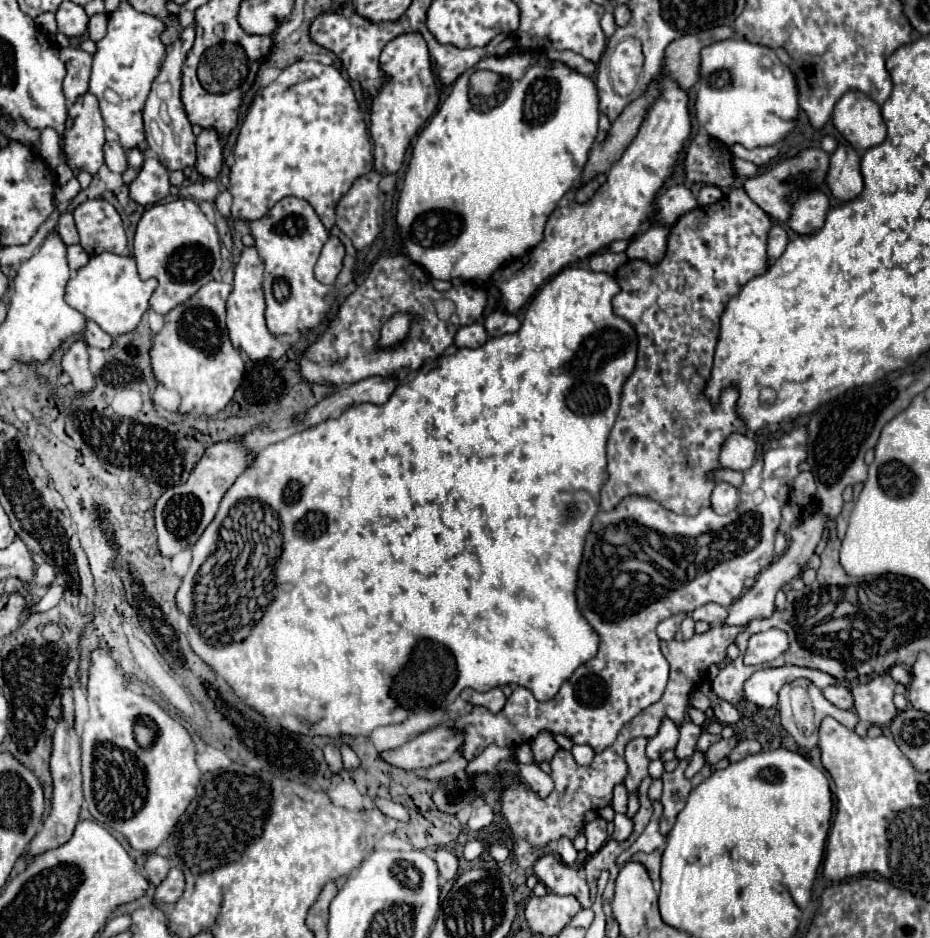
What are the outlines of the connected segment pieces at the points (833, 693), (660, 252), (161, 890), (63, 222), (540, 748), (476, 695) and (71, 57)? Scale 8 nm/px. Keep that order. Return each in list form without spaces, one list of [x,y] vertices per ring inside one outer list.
[[[842,684],[828,686],[828,688],[824,688],[822,692],[824,692],[824,698],[826,698],[828,702],[832,702],[834,706],[838,706],[838,708],[842,708],[842,710],[850,710],[852,704],[854,704],[850,690],[848,690],[846,686],[842,686]]]
[[[650,226],[646,232],[642,232],[640,236],[636,236],[626,254],[628,258],[638,258],[644,260],[652,266],[660,264],[660,260],[664,258],[666,252],[666,238],[668,238],[668,230],[666,226]]]
[[[170,868],[166,880],[156,886],[154,900],[160,904],[174,904],[184,892],[184,874],[178,868]]]
[[[62,212],[62,216],[60,216],[60,222],[58,222],[58,234],[60,234],[60,238],[64,240],[64,244],[66,246],[70,246],[70,244],[78,244],[78,232],[76,232],[76,224],[74,224],[74,218],[72,218],[72,214],[70,212]]]
[[[542,730],[540,736],[536,736],[536,740],[532,740],[532,752],[534,752],[536,762],[542,762],[542,760],[548,760],[550,762],[558,748],[560,746],[554,740],[554,734],[550,730]]]
[[[466,688],[460,694],[460,698],[466,700],[466,702],[470,702],[470,704],[474,704],[474,706],[484,706],[484,708],[488,708],[494,714],[500,712],[504,708],[504,704],[506,704],[506,698],[504,698],[504,694],[502,694],[500,688],[492,688],[488,692],[476,692],[472,688]]]
[[[60,48],[60,60],[66,64],[66,78],[64,78],[64,96],[68,102],[74,102],[78,96],[86,94],[88,80],[90,80],[90,66],[92,56],[82,48]]]

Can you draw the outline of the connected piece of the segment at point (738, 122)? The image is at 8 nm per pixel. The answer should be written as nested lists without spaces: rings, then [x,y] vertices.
[[[730,38],[706,46],[700,58],[700,82],[694,106],[700,126],[712,138],[728,146],[742,144],[746,148],[758,148],[772,146],[794,130],[798,118],[796,80],[786,64],[776,63],[773,49]]]

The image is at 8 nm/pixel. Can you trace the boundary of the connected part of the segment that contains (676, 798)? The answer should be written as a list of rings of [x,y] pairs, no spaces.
[[[682,760],[676,770],[672,772],[664,772],[662,782],[664,782],[664,794],[662,794],[662,804],[664,804],[664,816],[660,820],[660,832],[666,836],[672,830],[672,824],[676,822],[678,812],[684,808],[690,792],[702,784],[706,778],[710,778],[712,770],[706,764],[694,778],[686,778],[684,770],[688,766],[688,760]]]

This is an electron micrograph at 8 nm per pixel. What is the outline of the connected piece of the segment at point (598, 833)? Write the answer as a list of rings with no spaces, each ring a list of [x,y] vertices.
[[[598,816],[598,818],[594,818],[592,822],[588,822],[588,824],[586,824],[586,830],[584,830],[584,836],[586,836],[586,840],[588,840],[586,852],[588,852],[588,854],[598,852],[598,850],[608,842],[606,820]]]

